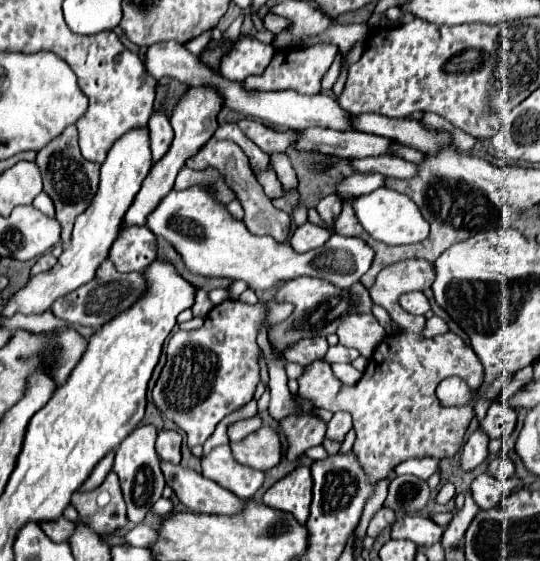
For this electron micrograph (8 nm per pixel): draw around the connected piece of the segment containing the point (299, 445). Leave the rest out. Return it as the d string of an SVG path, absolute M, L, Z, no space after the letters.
M303 414L303 416L289 416L281 420L281 430L289 440L287 460L293 462L299 456L303 456L309 448L323 444L327 424L311 414Z

